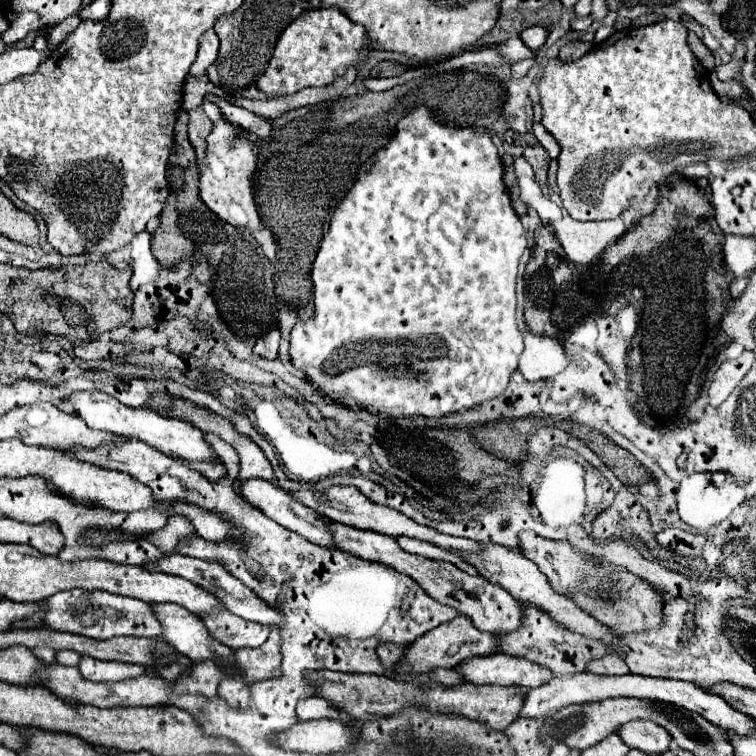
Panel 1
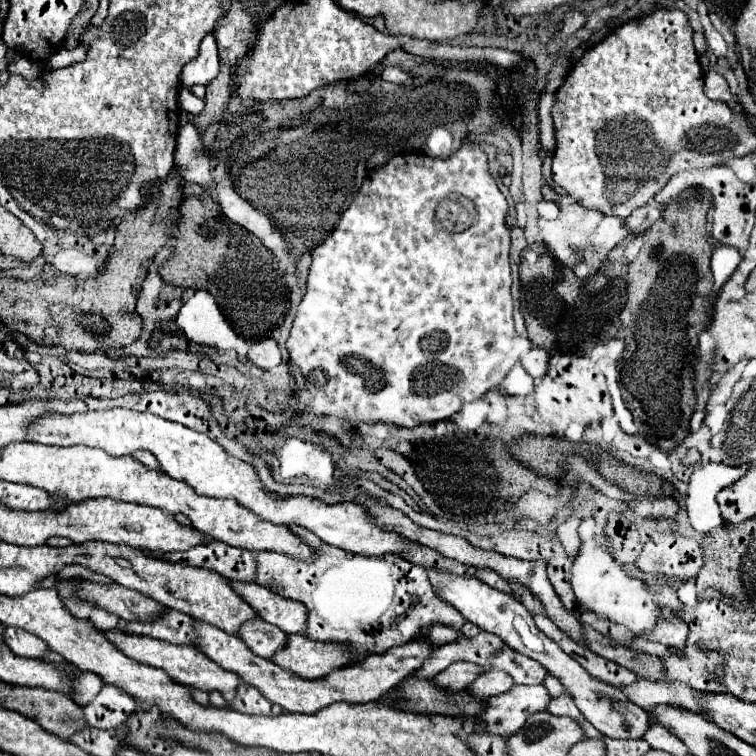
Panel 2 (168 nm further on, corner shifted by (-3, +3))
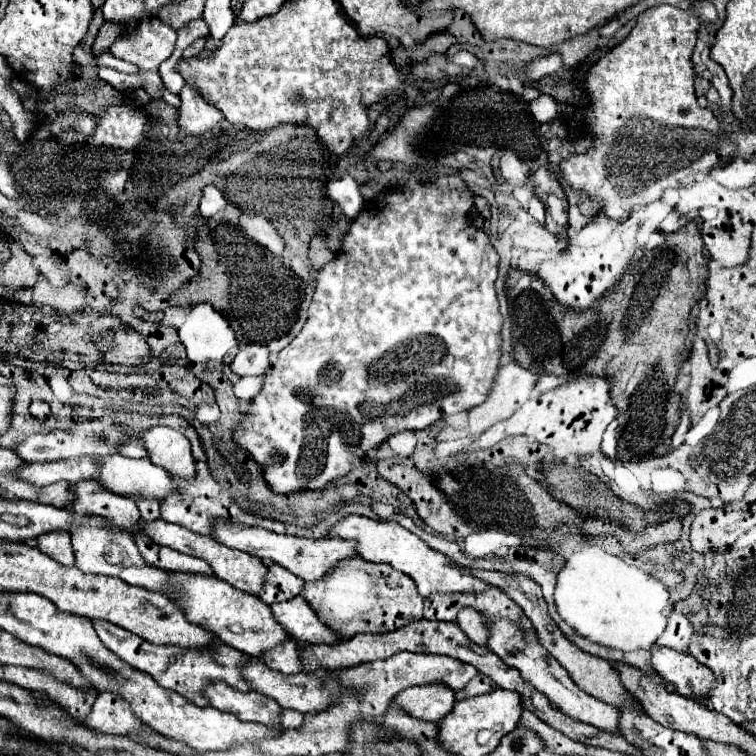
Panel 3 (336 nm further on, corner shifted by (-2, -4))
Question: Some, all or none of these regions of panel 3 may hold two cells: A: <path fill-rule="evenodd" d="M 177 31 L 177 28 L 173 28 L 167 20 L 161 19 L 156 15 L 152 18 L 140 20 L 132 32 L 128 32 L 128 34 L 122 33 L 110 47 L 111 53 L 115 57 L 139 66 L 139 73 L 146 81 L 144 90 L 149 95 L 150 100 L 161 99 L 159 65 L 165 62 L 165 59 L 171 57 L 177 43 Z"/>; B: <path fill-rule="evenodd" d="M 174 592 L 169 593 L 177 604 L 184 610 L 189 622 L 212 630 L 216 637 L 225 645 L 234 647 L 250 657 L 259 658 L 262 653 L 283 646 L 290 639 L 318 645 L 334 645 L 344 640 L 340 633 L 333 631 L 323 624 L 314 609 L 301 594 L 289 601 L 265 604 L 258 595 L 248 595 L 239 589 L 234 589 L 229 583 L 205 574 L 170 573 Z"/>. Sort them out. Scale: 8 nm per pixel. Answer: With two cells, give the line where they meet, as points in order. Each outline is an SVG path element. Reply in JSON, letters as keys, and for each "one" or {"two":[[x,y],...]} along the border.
{"A":"one","B":{"two":[[270,605],[272,616],[292,638]]}}

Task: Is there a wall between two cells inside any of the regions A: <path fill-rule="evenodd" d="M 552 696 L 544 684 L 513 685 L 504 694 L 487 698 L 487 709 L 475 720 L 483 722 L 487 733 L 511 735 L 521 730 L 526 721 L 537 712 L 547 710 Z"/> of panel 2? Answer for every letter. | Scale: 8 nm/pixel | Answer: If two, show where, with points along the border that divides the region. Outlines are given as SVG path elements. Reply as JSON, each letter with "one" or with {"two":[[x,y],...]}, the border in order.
{"A":"one"}

